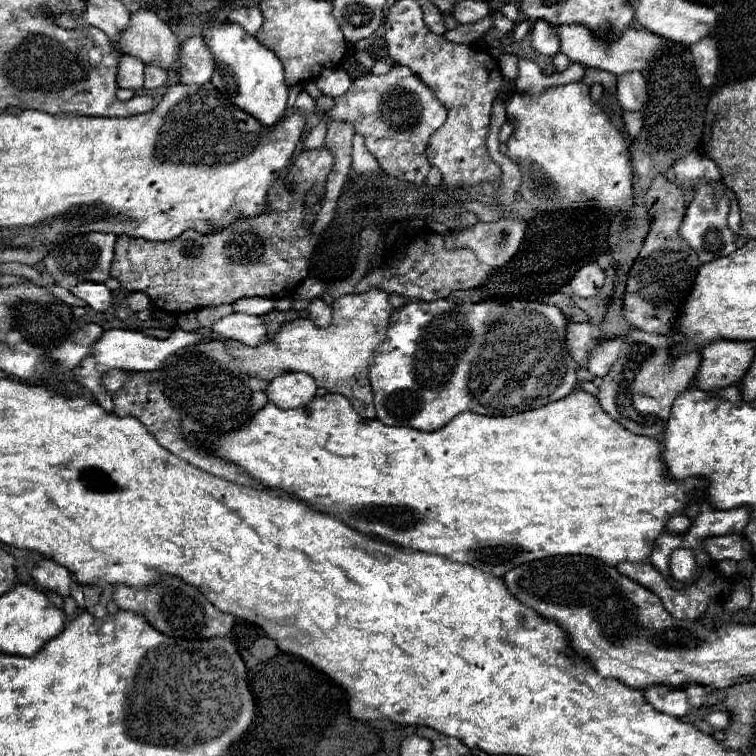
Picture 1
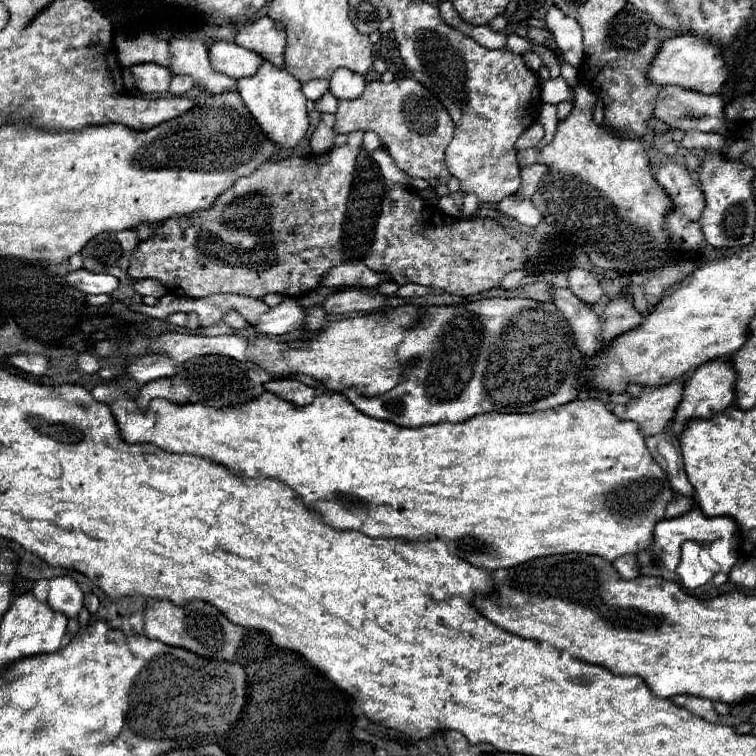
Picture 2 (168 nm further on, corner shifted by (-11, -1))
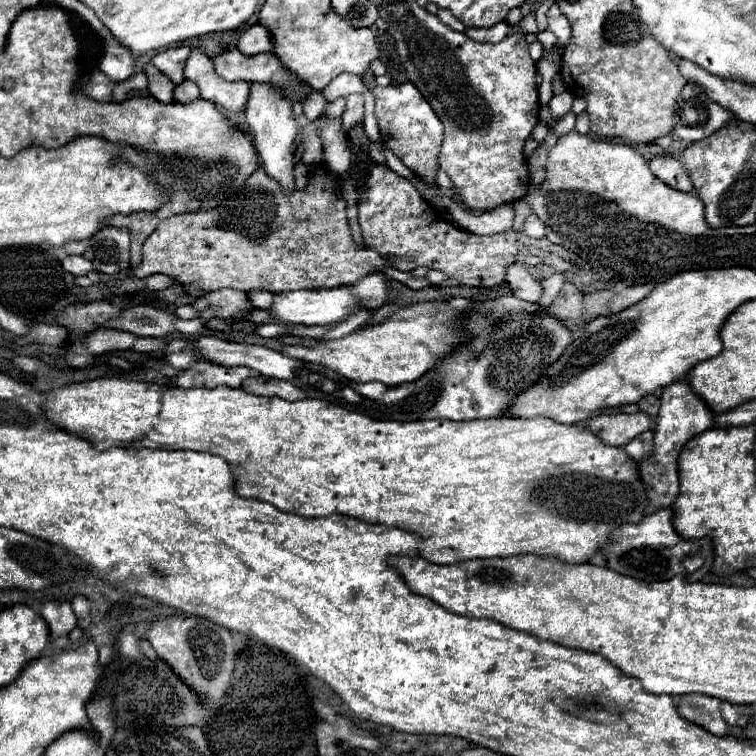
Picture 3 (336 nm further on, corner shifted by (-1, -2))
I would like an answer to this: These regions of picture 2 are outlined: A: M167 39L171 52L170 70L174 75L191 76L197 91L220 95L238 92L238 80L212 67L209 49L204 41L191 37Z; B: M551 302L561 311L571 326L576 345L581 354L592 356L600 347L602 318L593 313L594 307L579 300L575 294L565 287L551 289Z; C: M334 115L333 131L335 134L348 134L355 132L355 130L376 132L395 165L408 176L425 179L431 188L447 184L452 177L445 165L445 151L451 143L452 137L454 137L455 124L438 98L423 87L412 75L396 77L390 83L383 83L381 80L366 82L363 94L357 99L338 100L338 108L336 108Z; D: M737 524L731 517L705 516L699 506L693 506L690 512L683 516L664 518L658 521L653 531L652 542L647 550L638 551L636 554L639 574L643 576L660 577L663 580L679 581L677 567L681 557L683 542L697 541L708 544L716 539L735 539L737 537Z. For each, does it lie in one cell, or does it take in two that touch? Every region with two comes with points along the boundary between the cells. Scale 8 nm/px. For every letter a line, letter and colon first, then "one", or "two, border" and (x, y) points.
A: one
B: one
C: one
D: one

